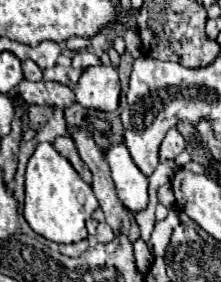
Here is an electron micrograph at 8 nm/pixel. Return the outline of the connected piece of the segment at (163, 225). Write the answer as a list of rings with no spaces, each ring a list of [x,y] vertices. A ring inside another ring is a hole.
[[[172,207],[170,213],[168,213],[168,217],[164,221],[156,223],[156,227],[152,231],[152,237],[148,241],[148,247],[150,247],[150,251],[152,251],[154,257],[164,257],[164,251],[166,251],[166,245],[170,241],[170,233],[172,233],[174,225],[178,225],[178,213]]]

